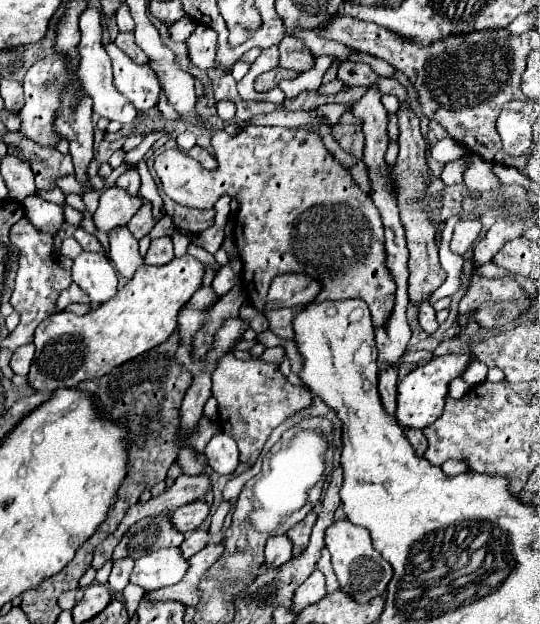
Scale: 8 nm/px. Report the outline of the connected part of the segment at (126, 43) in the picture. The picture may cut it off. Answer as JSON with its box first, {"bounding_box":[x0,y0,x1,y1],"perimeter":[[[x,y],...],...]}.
{"bounding_box":[115,32,147,64],"perimeter":[[[119,32],[115,38],[115,44],[135,62],[135,64],[147,64],[147,54],[135,44],[133,32]]]}

